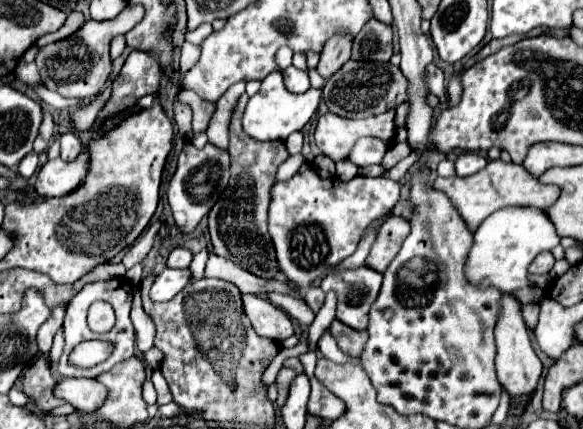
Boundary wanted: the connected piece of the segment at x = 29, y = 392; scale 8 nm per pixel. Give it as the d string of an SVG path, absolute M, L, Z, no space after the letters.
M39 356L33 364L29 364L27 370L23 372L23 378L21 378L23 394L27 398L31 398L39 406L41 412L49 412L55 406L61 406L61 400L57 400L53 396L55 382L57 380L55 380L45 356Z

